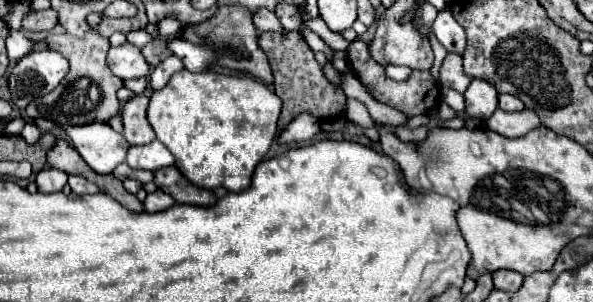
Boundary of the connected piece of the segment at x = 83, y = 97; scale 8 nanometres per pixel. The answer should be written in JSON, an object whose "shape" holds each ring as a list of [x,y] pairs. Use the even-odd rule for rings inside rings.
{"shape":[[[92,28],[92,32],[86,34],[82,40],[80,38],[72,38],[66,32],[54,32],[54,34],[48,34],[48,38],[44,42],[52,50],[56,50],[56,52],[66,56],[66,60],[70,62],[70,72],[66,74],[64,84],[60,84],[54,92],[50,92],[48,96],[44,96],[40,100],[32,100],[28,104],[26,118],[28,120],[36,120],[40,116],[46,116],[46,118],[54,118],[54,120],[58,120],[62,124],[88,124],[88,122],[106,122],[108,118],[116,116],[118,110],[120,110],[120,102],[116,98],[116,92],[124,84],[106,66],[106,52],[110,48],[108,40],[98,36],[94,32],[94,28]],[[60,96],[62,96],[62,114],[58,112]]]}

